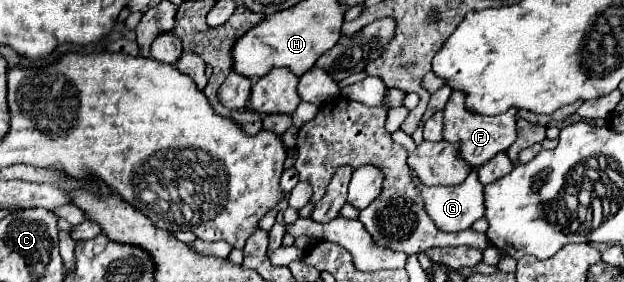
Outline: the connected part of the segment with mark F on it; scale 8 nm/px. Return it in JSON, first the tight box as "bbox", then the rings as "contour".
{"bbox":[444,91,516,167],"contour":[[[452,91],[446,109],[444,109],[444,139],[450,143],[460,141],[460,155],[472,165],[478,167],[484,161],[490,161],[496,153],[506,151],[516,141],[516,111],[508,109],[500,115],[478,115],[468,111],[466,107],[466,95],[462,91]]]}

